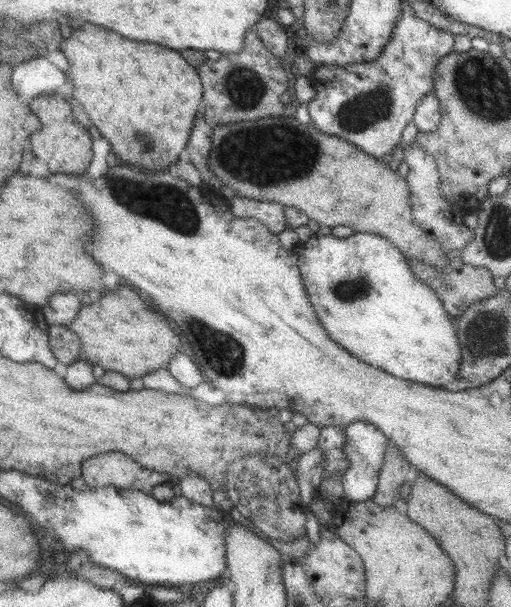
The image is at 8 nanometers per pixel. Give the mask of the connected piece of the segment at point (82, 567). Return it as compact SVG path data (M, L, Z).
M78 550L76 554L68 555L68 568L70 572L74 570L74 576L80 576L92 585L103 588L112 589L112 586L124 578L123 574L117 573L115 570L100 566L89 561L88 554L84 554L84 550Z

